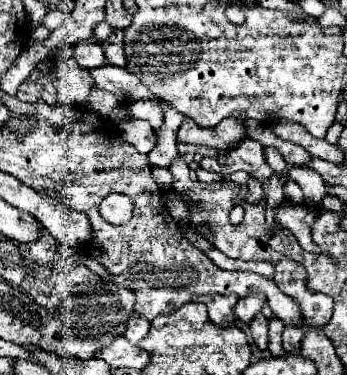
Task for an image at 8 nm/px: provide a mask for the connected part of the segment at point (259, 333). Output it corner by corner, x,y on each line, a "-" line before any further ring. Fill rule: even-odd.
260,313
258,317
254,317
254,321
250,321
250,333
254,343
258,345
258,349
266,349
268,343
268,319

